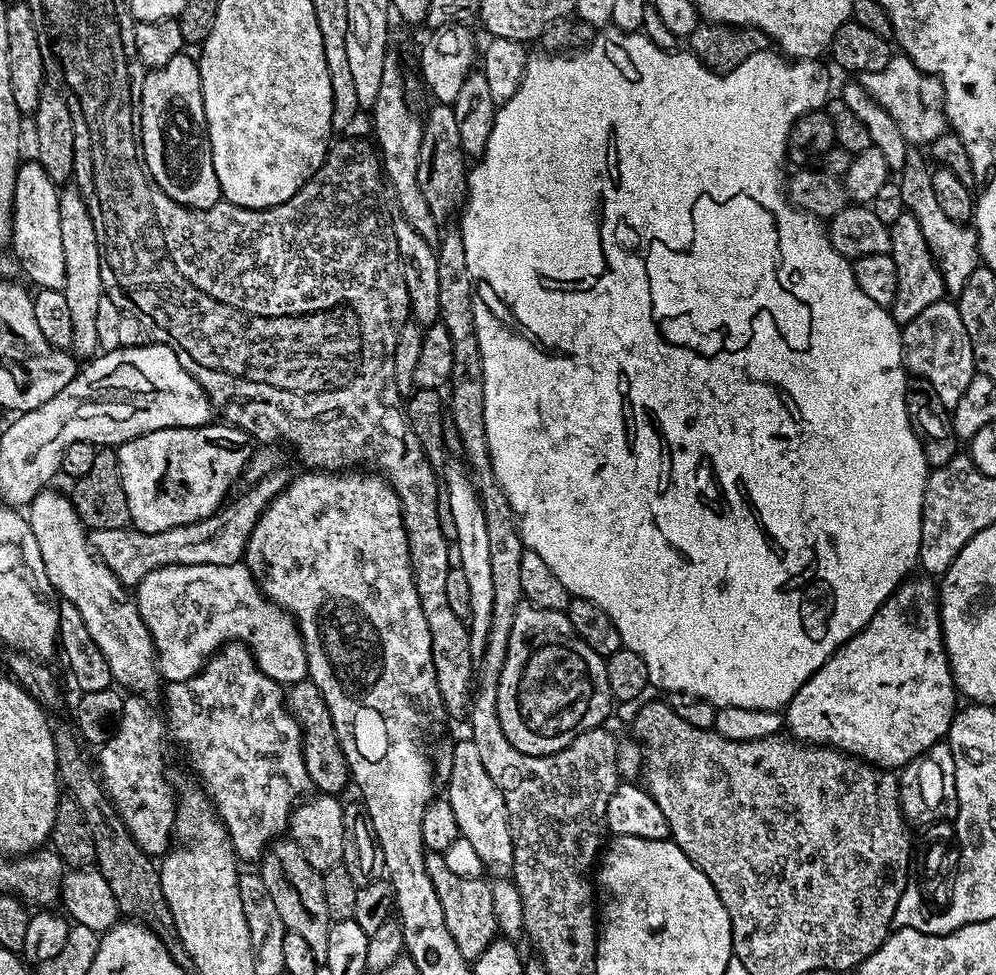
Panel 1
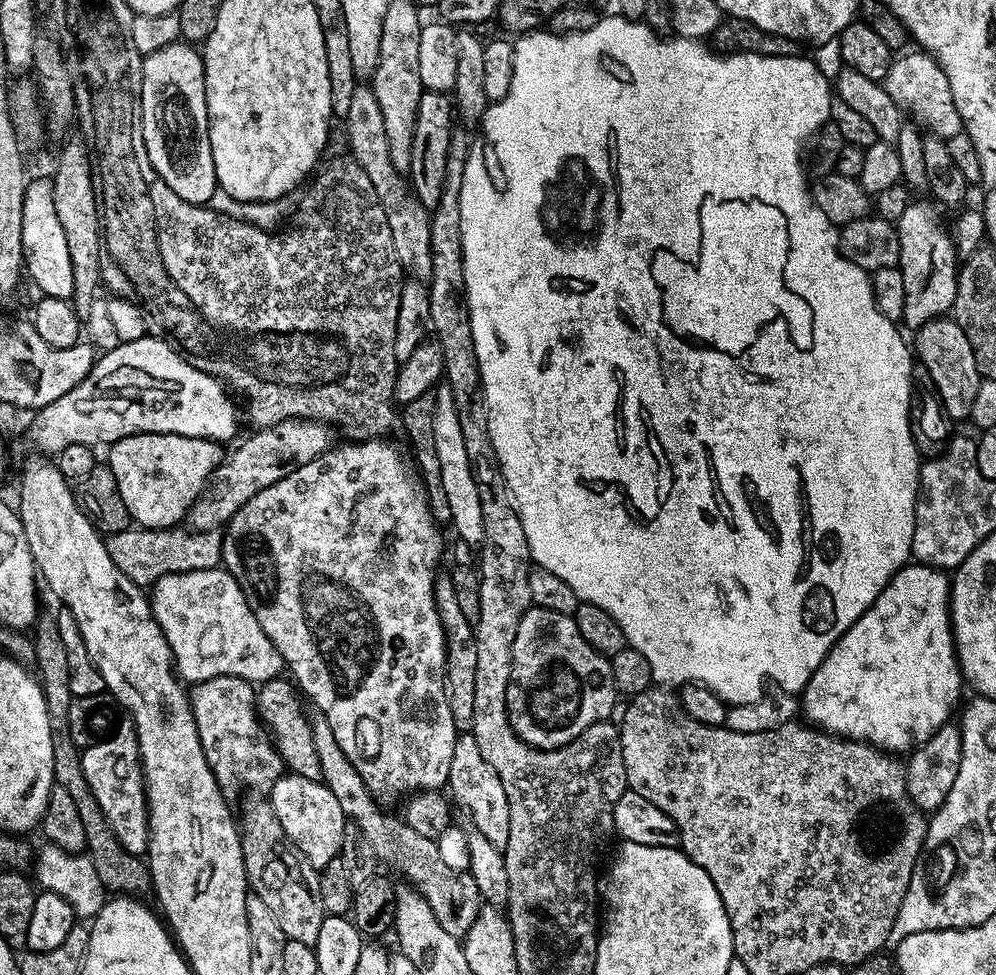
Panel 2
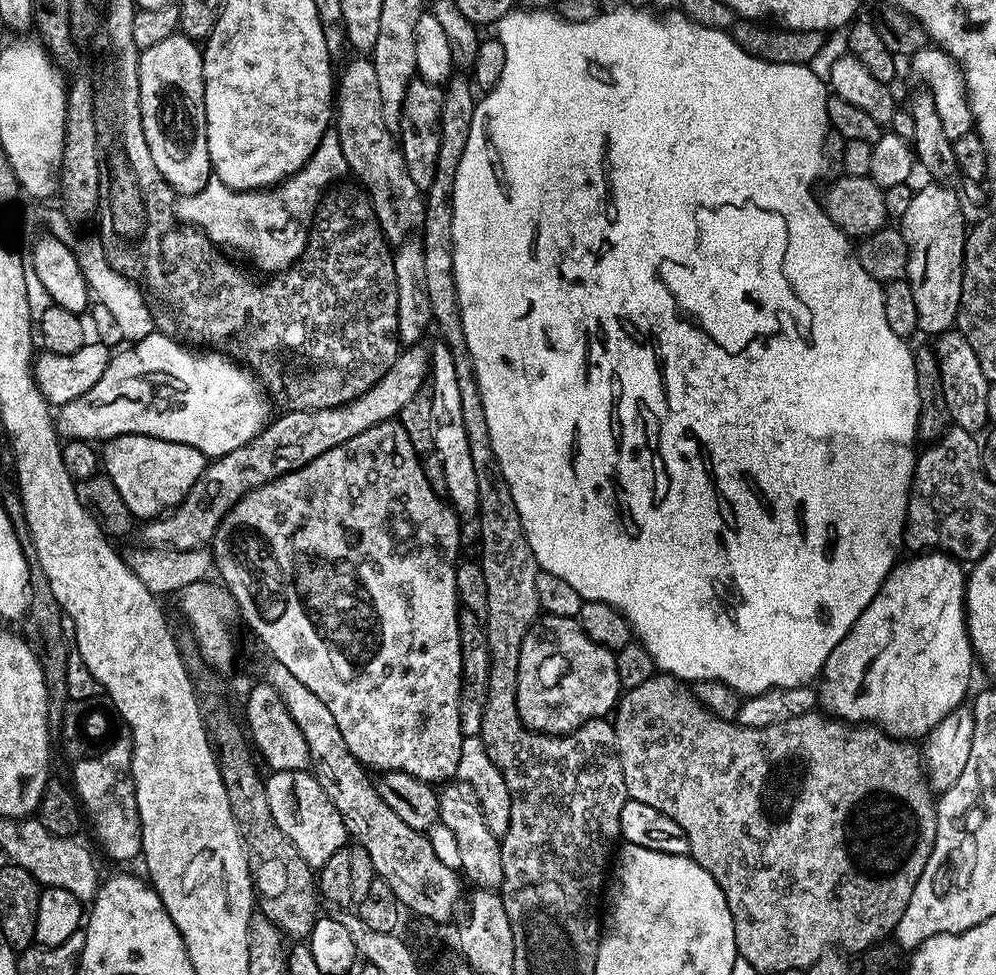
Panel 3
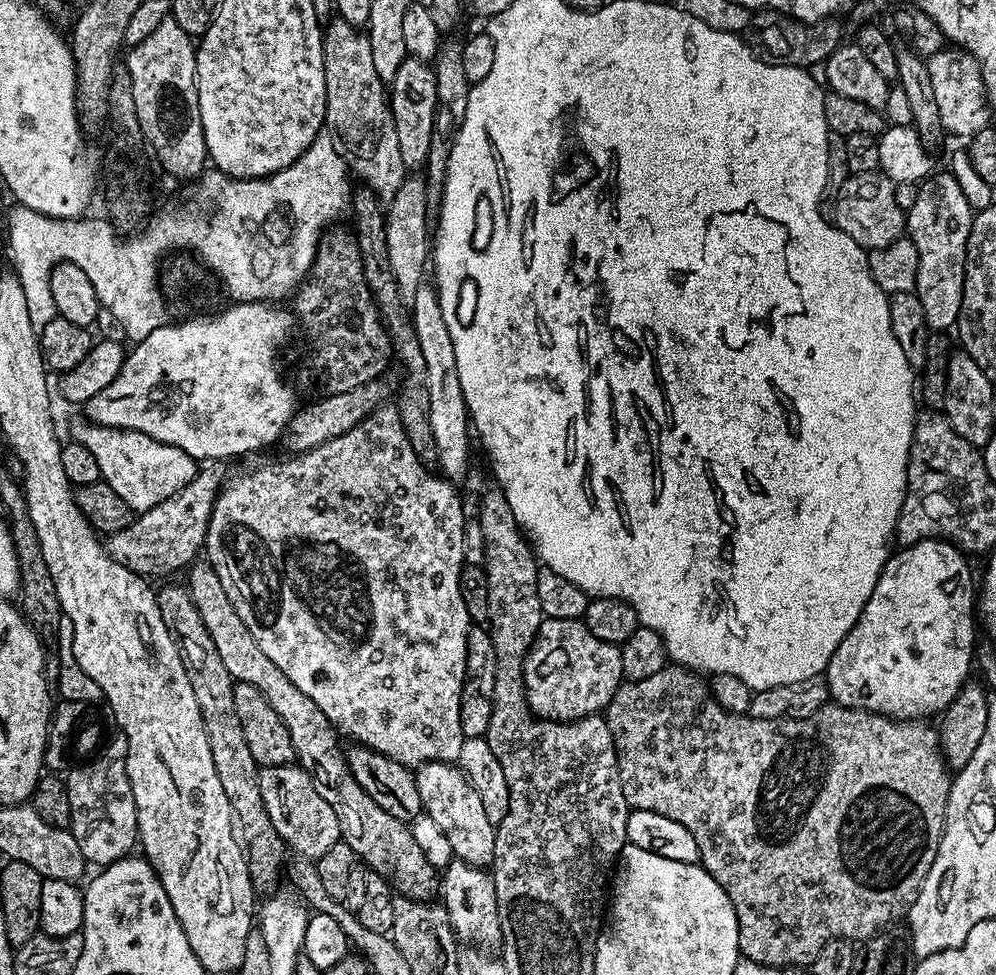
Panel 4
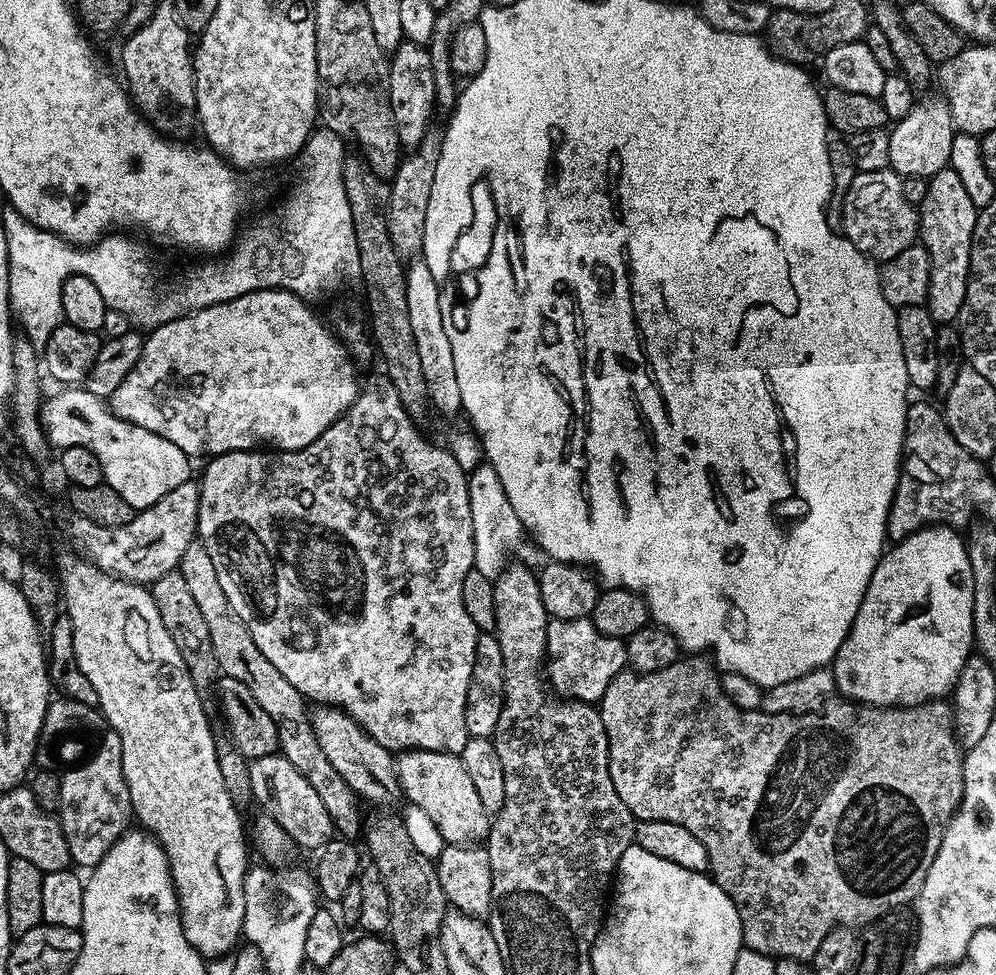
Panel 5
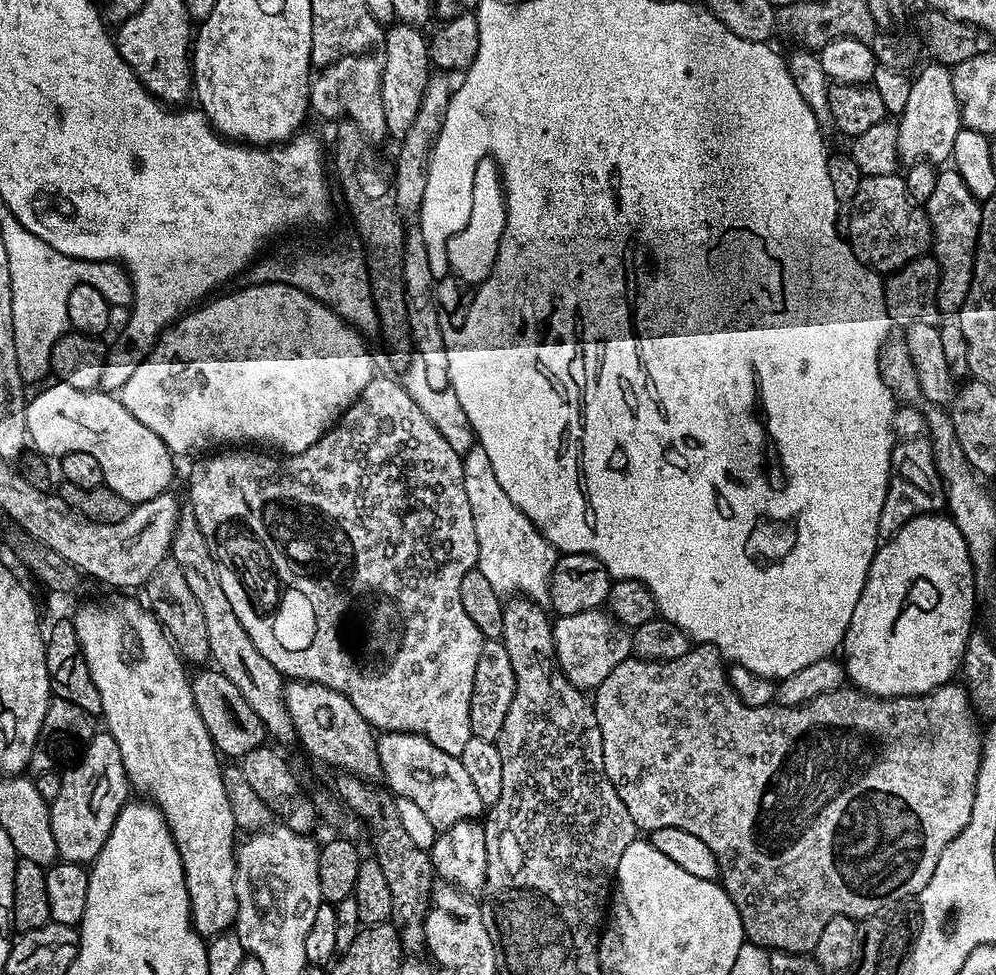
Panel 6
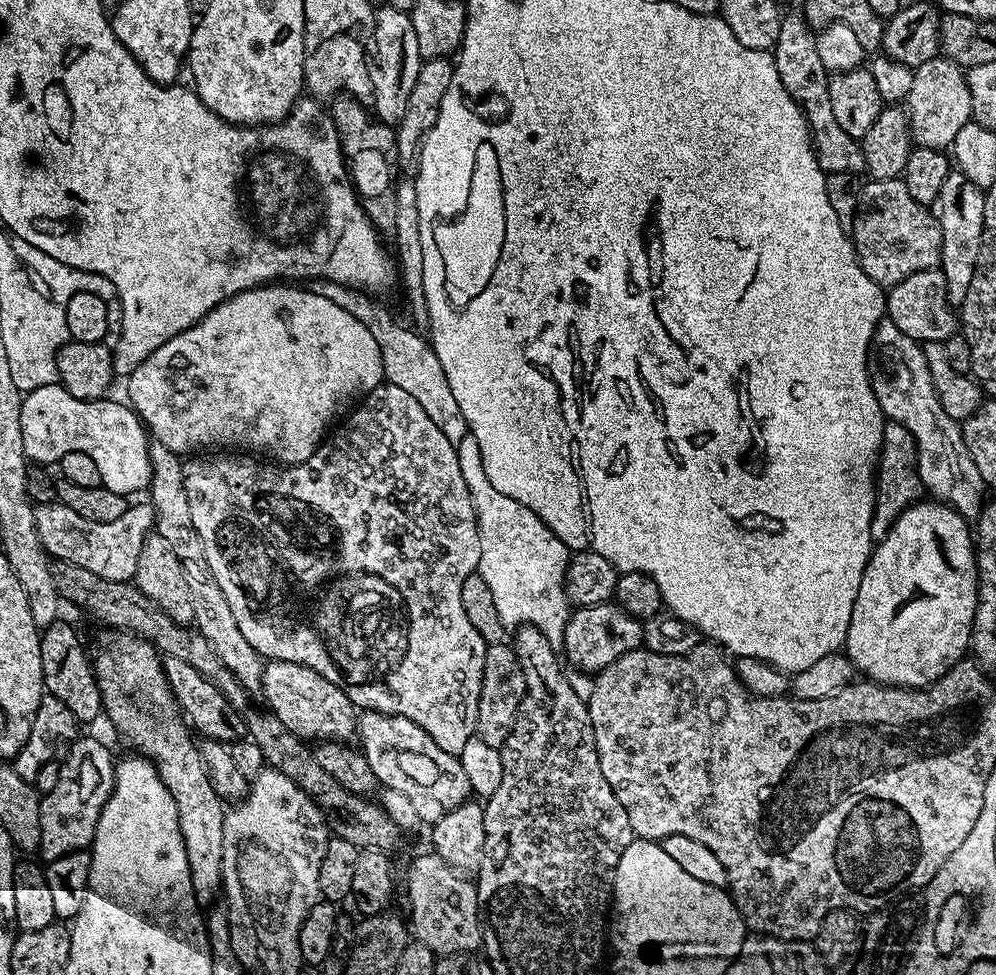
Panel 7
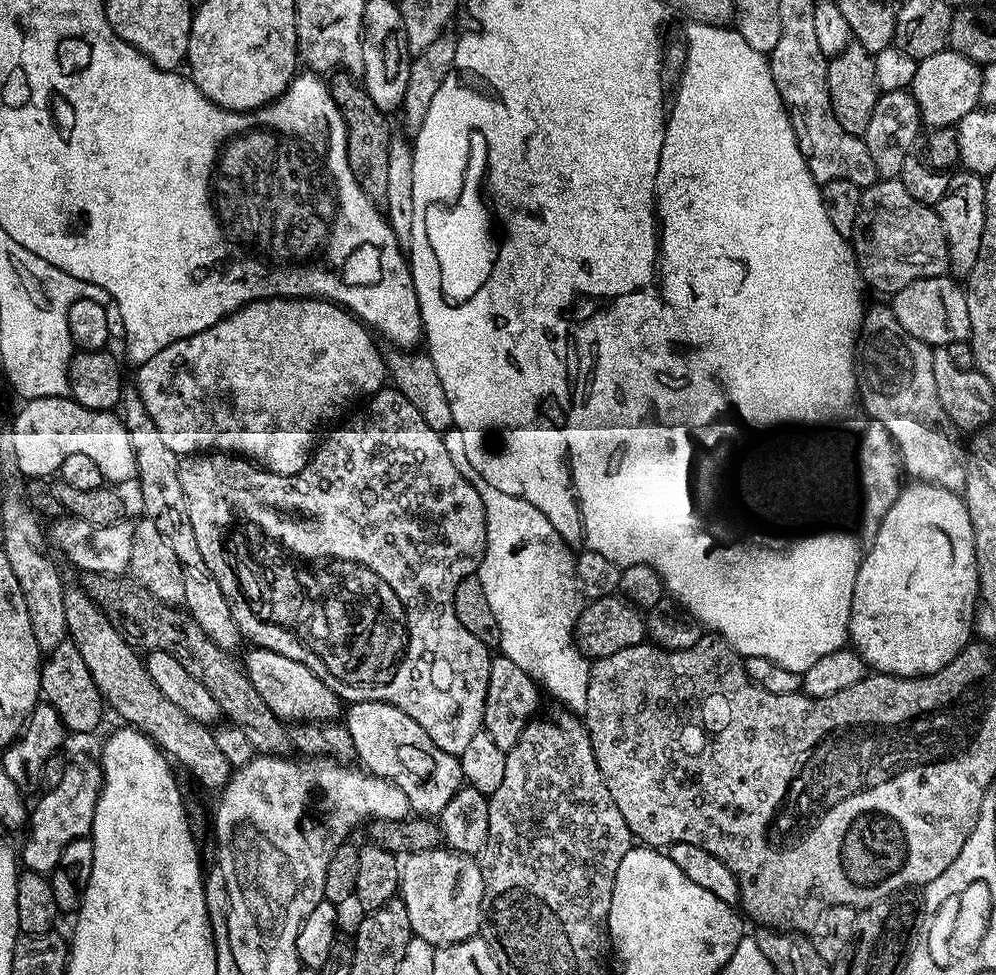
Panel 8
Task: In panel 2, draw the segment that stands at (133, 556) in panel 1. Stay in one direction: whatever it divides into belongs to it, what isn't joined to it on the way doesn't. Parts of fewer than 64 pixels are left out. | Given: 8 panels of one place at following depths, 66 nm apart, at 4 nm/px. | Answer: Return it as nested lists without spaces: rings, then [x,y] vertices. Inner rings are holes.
[[[133,526],[121,532],[111,533],[106,543],[110,558],[114,558],[114,566],[118,566],[118,570],[122,570],[122,574],[126,574],[130,582],[141,586],[151,586],[168,574],[219,568],[224,550],[224,536],[219,531],[197,532],[184,526],[175,528]]]

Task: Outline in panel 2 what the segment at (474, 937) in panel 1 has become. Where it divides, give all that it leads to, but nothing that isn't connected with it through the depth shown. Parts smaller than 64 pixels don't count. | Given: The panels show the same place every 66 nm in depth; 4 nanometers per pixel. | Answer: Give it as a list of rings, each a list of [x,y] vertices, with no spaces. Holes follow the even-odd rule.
[[[321,716],[315,717],[311,723],[323,783],[334,792],[347,819],[360,829],[366,842],[370,842],[377,861],[384,863],[385,860],[388,864],[397,864],[398,867],[404,868],[405,874],[408,875],[407,883],[417,892],[423,892],[426,902],[430,902],[430,908],[434,910],[438,922],[442,922],[443,928],[458,938],[467,936],[482,907],[480,891],[474,878],[467,870],[455,872],[444,861],[439,848],[441,845],[437,841],[422,838],[422,834],[409,828],[403,819],[398,820],[390,813],[383,812],[376,805],[379,804],[377,797],[372,795],[366,782],[362,782],[362,774],[354,770],[350,758],[346,758],[346,754],[342,753],[330,724]]]

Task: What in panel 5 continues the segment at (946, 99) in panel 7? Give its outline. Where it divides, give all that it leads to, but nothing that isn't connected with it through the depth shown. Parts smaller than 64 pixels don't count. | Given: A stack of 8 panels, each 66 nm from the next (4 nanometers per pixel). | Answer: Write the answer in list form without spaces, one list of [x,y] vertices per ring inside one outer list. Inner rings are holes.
[[[943,95],[928,96],[915,101],[915,107],[901,120],[891,125],[888,137],[890,138],[890,156],[888,167],[897,172],[901,178],[922,176],[930,178],[938,174],[938,170],[948,167],[950,146],[954,129],[952,115]]]

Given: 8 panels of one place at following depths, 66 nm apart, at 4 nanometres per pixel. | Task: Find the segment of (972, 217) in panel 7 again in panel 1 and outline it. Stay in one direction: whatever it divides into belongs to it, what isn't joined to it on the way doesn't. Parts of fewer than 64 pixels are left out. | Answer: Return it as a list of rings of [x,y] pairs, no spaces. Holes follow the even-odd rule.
[[[904,211],[902,218],[889,227],[890,255],[894,258],[894,266],[898,266],[898,294],[891,306],[891,313],[896,323],[903,326],[918,318],[926,306],[934,306],[934,302],[945,299],[946,291],[943,275],[939,270],[934,253],[922,236],[922,229],[917,219],[908,211]]]

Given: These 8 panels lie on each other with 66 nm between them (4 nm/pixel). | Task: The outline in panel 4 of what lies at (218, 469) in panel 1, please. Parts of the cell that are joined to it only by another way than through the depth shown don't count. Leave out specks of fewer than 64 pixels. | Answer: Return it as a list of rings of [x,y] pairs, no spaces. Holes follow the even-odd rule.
[[[83,422],[76,428],[75,443],[86,446],[98,461],[100,479],[122,497],[122,502],[139,514],[166,502],[178,490],[196,477],[197,461],[180,448],[158,442],[141,432],[125,428],[111,428],[91,422]]]

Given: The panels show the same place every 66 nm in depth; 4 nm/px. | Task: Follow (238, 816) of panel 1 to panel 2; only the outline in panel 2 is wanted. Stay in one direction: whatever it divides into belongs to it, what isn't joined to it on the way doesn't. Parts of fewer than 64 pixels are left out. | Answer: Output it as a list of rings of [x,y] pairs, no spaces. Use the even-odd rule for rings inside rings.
[[[215,676],[195,685],[190,699],[202,750],[224,793],[232,794],[239,788],[269,790],[285,775],[283,759],[258,715],[257,689],[252,681],[237,676]]]

